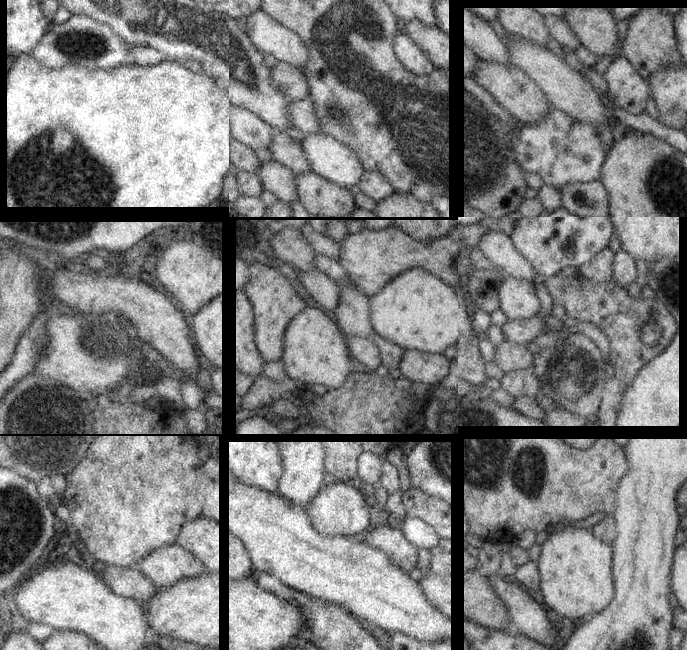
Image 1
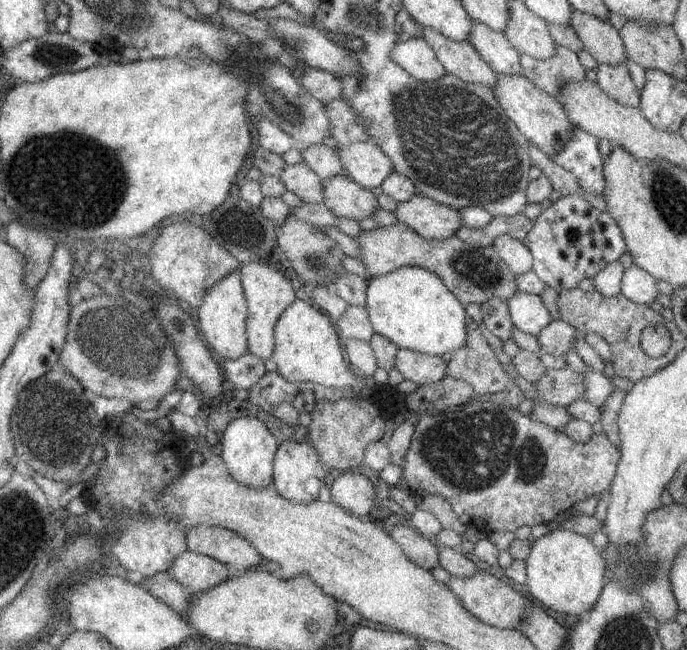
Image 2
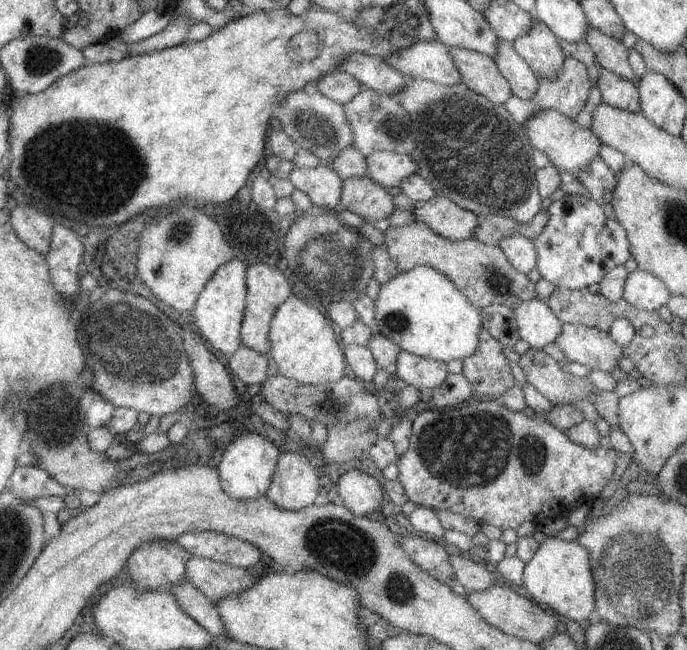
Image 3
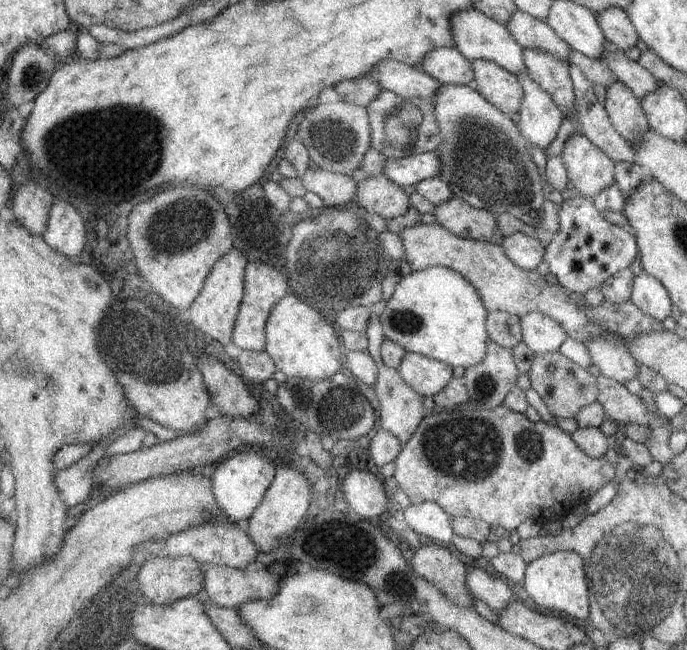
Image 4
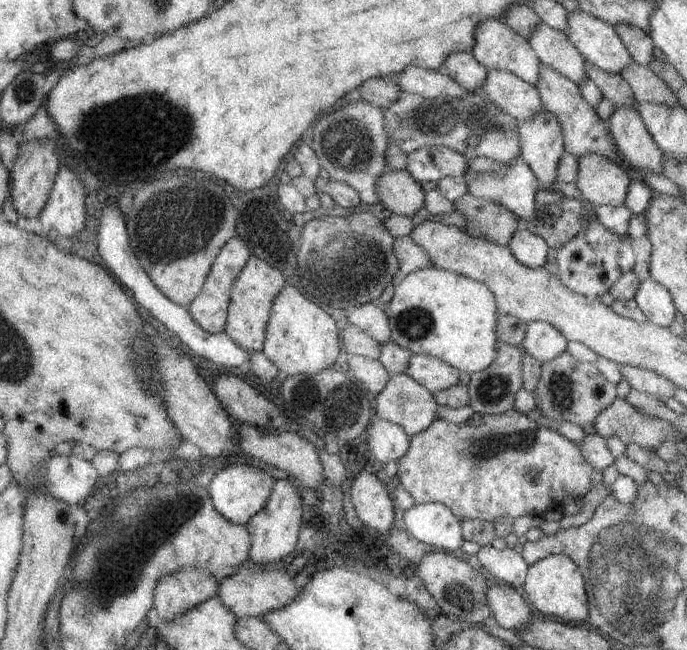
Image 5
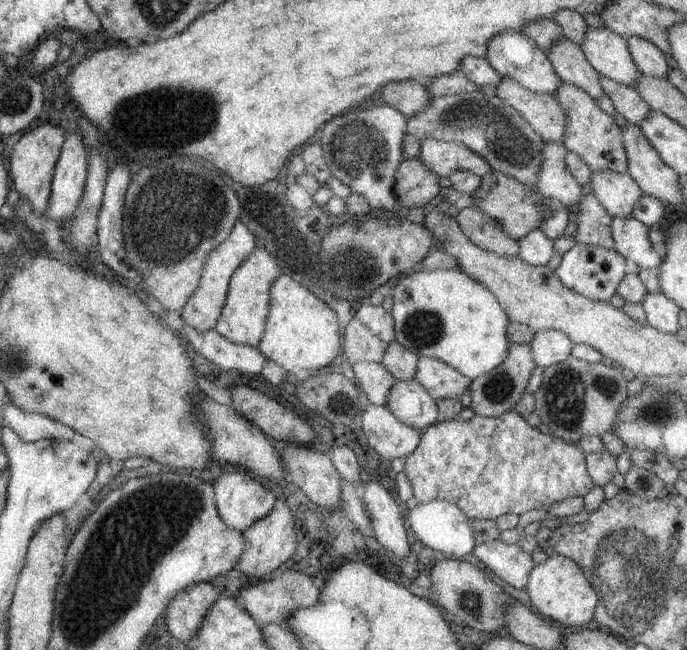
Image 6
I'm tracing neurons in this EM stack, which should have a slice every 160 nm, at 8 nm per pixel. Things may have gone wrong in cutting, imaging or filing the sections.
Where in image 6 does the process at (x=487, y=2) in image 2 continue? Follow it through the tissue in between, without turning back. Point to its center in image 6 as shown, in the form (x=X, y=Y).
(x=568, y=61)

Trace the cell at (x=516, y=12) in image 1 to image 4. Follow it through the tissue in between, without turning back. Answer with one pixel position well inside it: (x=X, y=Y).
(x=550, y=73)

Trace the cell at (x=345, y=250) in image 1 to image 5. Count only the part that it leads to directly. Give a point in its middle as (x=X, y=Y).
(x=529, y=294)

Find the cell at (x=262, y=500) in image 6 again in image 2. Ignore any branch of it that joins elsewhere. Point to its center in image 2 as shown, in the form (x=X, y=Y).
(x=250, y=449)

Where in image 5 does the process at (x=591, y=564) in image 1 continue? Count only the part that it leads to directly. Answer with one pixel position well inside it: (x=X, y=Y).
(x=554, y=584)

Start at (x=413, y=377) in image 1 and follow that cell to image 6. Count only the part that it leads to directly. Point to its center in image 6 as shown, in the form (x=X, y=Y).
(x=440, y=380)

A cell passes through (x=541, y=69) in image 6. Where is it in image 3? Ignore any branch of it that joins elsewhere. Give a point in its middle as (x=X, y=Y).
(x=456, y=25)

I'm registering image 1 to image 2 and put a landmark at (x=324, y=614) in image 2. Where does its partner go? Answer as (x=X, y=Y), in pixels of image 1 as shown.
(x=317, y=622)

